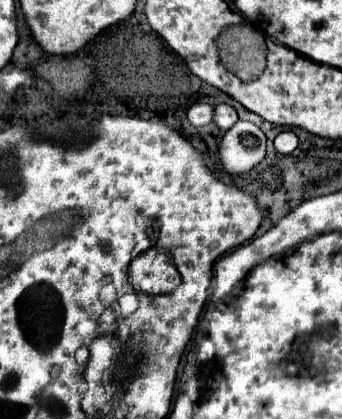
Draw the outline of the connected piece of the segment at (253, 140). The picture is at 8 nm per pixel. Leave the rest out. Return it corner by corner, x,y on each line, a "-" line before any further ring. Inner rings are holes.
238,122
228,130
218,148
222,168
232,174
248,174
266,156
266,134
252,122

